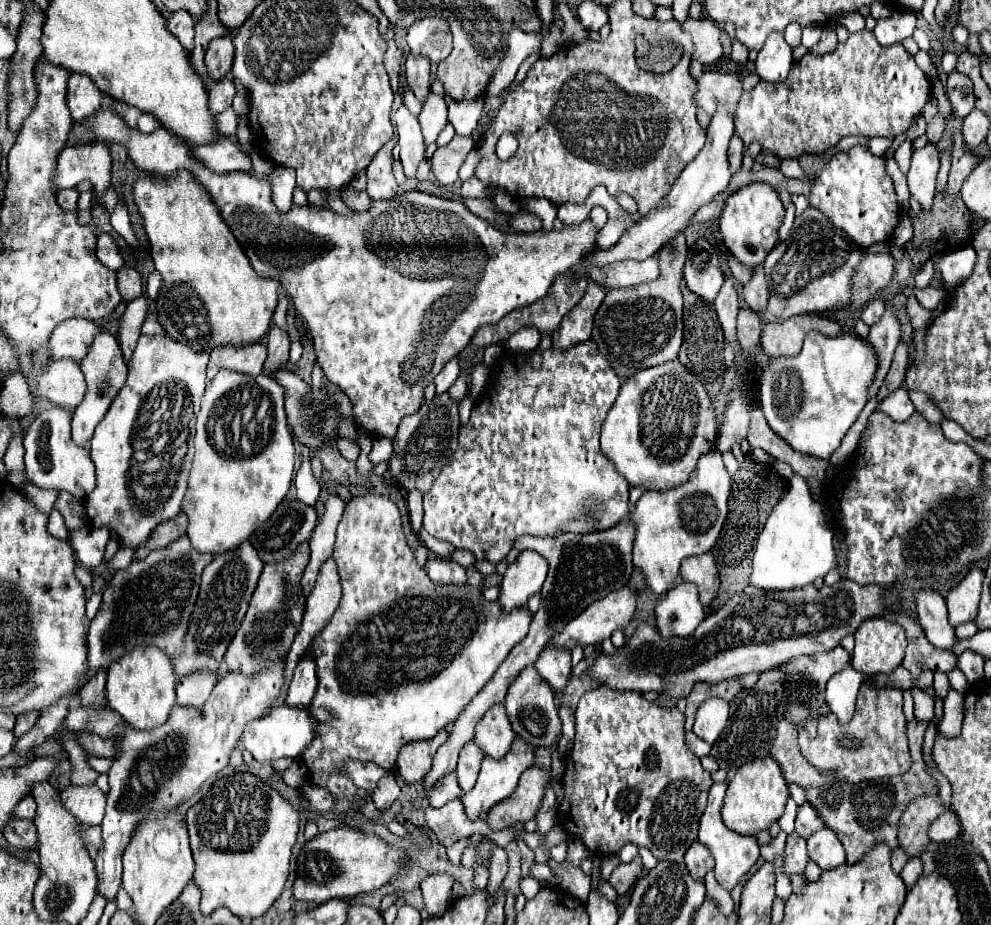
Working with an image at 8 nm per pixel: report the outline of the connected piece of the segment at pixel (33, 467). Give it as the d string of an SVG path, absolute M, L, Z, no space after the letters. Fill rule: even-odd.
M49 407L35 417L31 423L23 445L25 445L25 467L31 483L43 489L57 489L67 491L79 499L87 497L97 483L95 463L87 447L79 447L71 439L71 419L73 413L65 407Z

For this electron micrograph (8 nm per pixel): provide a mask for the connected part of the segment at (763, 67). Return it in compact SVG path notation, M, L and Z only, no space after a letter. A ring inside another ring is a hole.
M771 31L755 61L757 75L773 83L783 81L789 73L791 63L793 63L793 49L785 43L783 33Z

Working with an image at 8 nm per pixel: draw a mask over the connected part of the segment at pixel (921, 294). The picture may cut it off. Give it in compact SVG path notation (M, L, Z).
M925 287L925 289L915 289L915 297L917 301L927 307L927 309L935 309L939 305L939 301L943 299L945 291L943 289L935 289L935 287Z

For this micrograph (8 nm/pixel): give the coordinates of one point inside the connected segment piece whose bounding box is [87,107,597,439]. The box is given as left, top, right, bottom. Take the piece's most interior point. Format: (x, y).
(390, 294)

